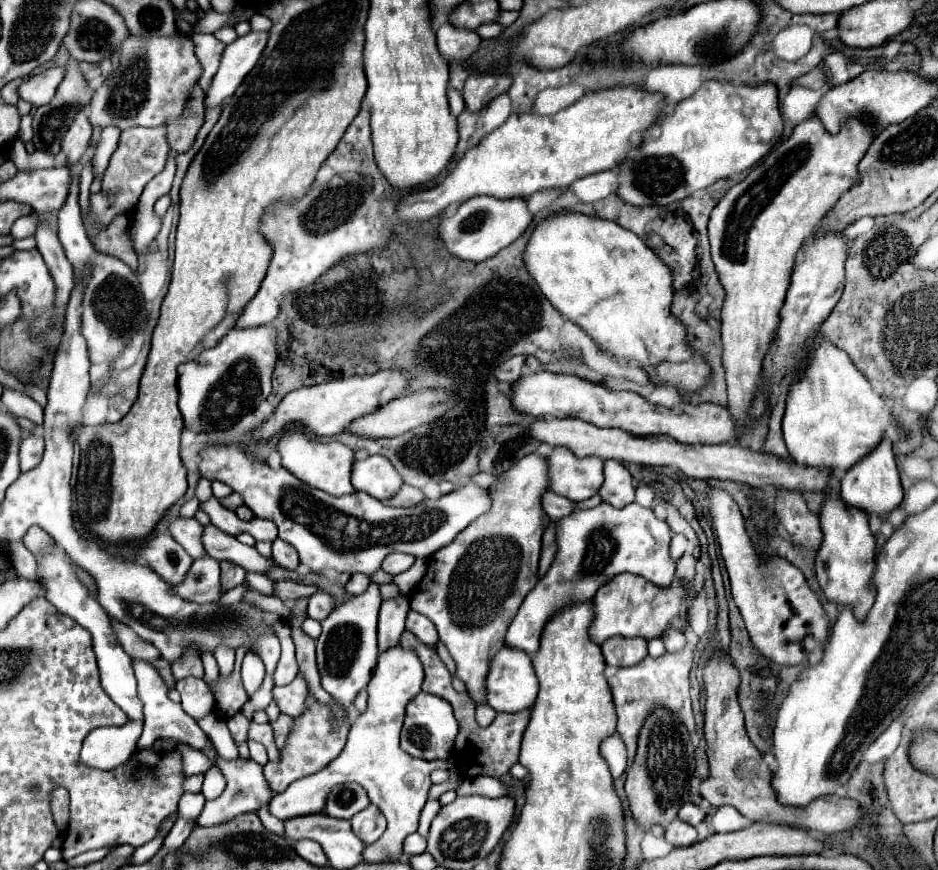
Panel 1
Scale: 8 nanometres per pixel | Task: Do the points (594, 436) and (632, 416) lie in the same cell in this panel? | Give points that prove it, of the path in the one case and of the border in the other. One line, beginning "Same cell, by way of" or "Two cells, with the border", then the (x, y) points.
Two cells, with the border (560, 418), (572, 417), (587, 421), (587, 423), (597, 425), (597, 427), (624, 429), (627, 433), (632, 433), (636, 436), (667, 436)

